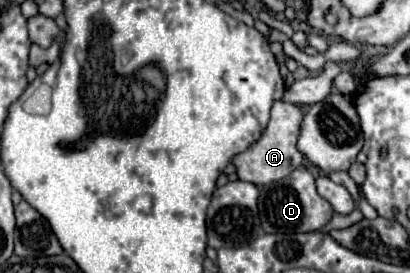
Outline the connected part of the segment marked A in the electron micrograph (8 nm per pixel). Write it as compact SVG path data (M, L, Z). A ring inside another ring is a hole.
M284 100L276 102L272 106L272 118L270 118L268 128L264 130L262 138L256 144L252 144L246 152L234 156L232 164L238 168L238 178L252 182L256 186L262 186L262 184L270 184L274 180L286 178L296 168L300 168L304 156L296 148L296 142L298 142L298 134L300 134L300 128L302 128L302 118L304 118L304 112L302 112L300 106L288 104Z

